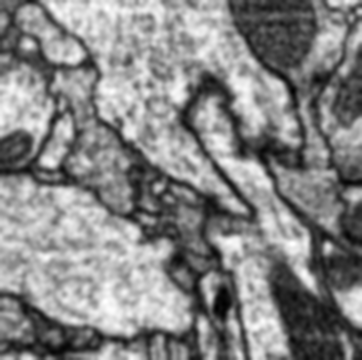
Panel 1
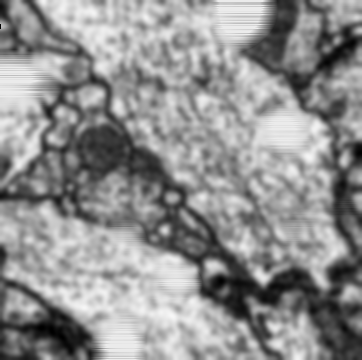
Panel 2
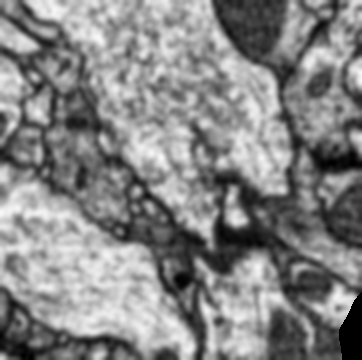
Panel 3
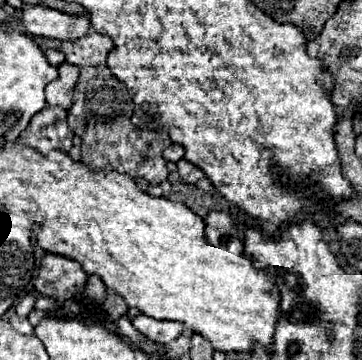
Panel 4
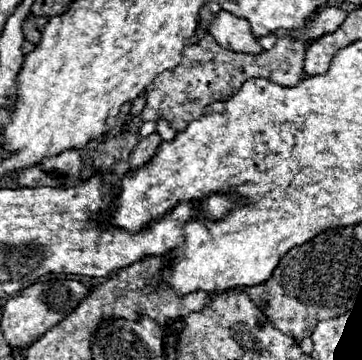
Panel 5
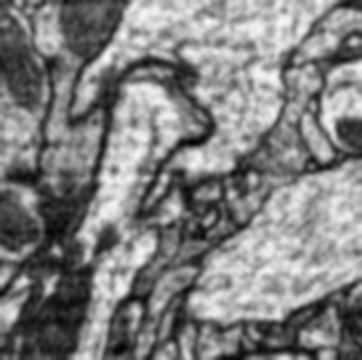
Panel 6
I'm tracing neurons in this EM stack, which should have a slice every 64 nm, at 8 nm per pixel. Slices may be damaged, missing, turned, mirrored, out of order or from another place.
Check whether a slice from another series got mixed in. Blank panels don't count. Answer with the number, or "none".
none

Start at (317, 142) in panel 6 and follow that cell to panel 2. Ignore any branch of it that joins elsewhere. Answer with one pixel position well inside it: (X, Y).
(65, 119)

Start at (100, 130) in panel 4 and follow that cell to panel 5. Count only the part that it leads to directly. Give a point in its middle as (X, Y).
(203, 71)

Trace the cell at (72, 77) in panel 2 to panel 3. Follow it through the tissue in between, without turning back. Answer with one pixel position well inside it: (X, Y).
(13, 40)

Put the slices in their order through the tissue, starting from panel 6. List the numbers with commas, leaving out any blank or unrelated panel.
6, 1, 5, 3, 4, 2

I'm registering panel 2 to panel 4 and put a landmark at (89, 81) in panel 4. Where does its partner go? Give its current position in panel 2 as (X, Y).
(85, 126)

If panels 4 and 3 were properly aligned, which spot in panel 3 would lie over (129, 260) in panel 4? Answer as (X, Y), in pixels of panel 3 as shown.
(57, 291)

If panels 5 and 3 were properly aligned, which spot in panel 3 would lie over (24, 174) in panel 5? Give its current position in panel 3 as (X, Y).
(185, 324)

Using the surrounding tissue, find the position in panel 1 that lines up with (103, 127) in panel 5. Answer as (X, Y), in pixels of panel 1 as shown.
(176, 244)

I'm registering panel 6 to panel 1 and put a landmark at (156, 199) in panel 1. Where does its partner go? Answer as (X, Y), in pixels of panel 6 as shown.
(202, 215)

